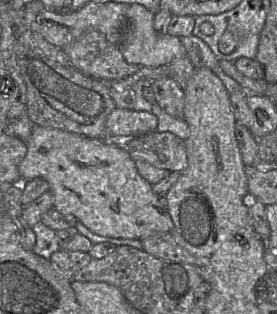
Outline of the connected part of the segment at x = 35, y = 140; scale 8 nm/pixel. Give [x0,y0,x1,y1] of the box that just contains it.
[19,125,173,239]

